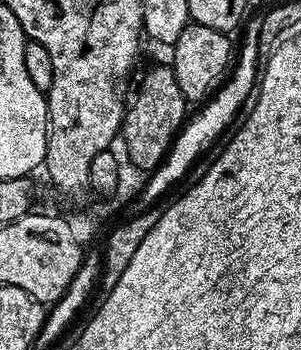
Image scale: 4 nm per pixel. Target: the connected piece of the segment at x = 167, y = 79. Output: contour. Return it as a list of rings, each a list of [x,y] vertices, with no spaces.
[[[171,65],[152,67],[140,79],[140,88],[136,96],[130,99],[124,113],[124,122],[120,125],[119,138],[124,139],[123,154],[140,171],[152,173],[163,163],[173,140],[185,122],[184,114],[190,110],[182,89],[178,89],[178,77],[174,77]]]

